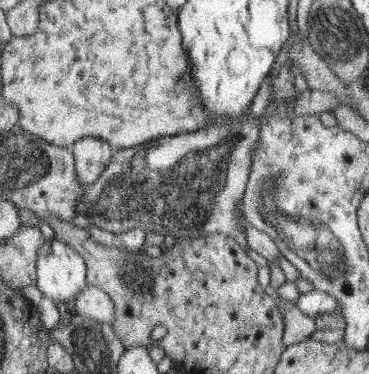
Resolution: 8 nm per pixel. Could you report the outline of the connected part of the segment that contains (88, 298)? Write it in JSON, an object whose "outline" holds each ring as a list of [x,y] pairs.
{"outline":[[[85,284],[85,289],[76,298],[77,310],[79,314],[85,312],[85,316],[113,325],[116,316],[114,315],[114,304],[110,296],[98,287]]]}

